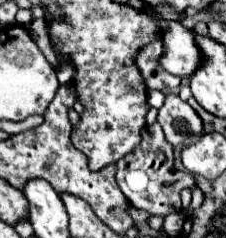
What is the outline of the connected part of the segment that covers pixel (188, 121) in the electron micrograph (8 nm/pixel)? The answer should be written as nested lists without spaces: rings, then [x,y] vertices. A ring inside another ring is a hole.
[[[173,93],[165,97],[157,121],[163,127],[165,139],[173,147],[193,143],[195,139],[199,139],[199,135],[203,135],[203,121],[197,115],[197,111]]]

